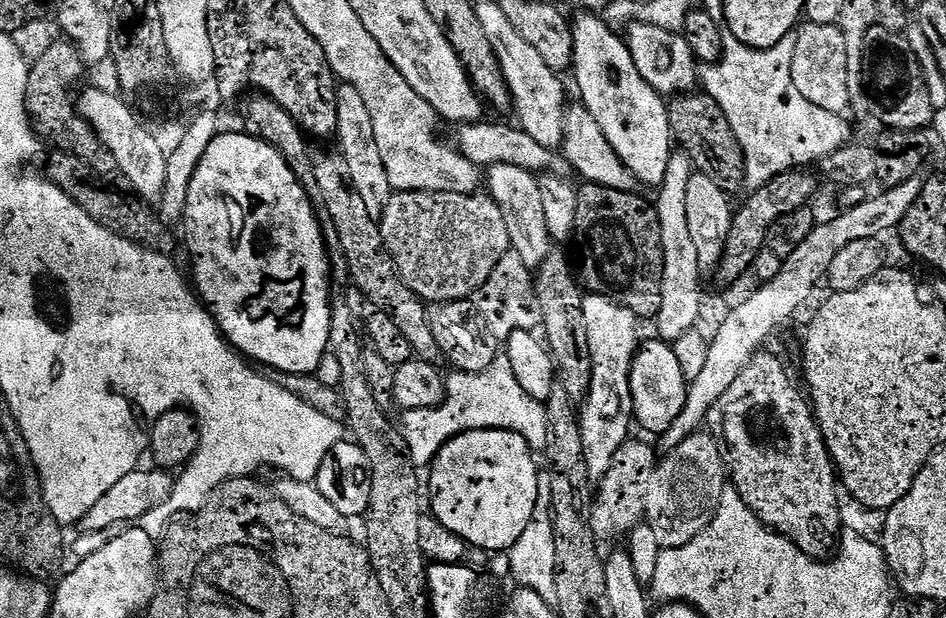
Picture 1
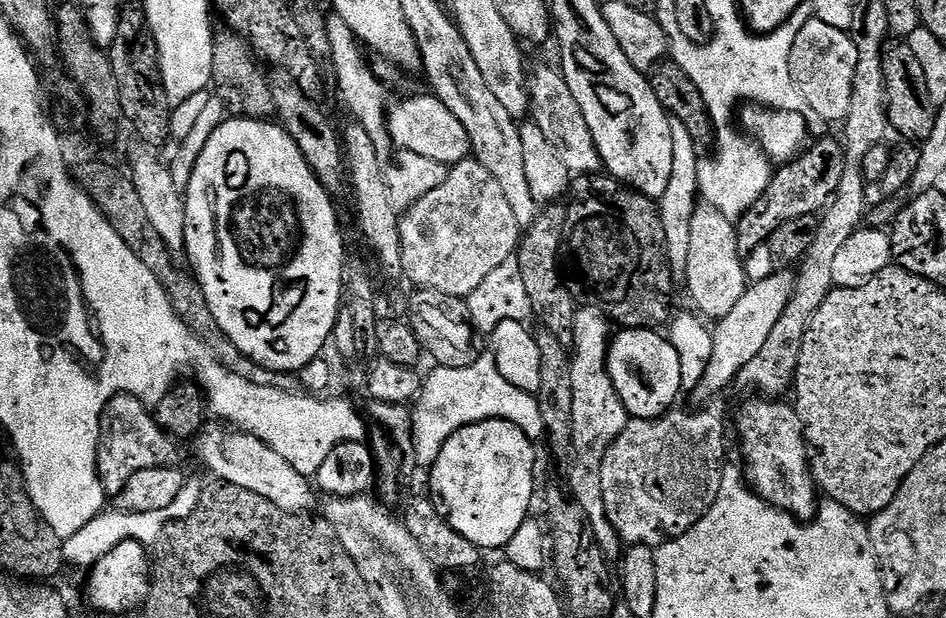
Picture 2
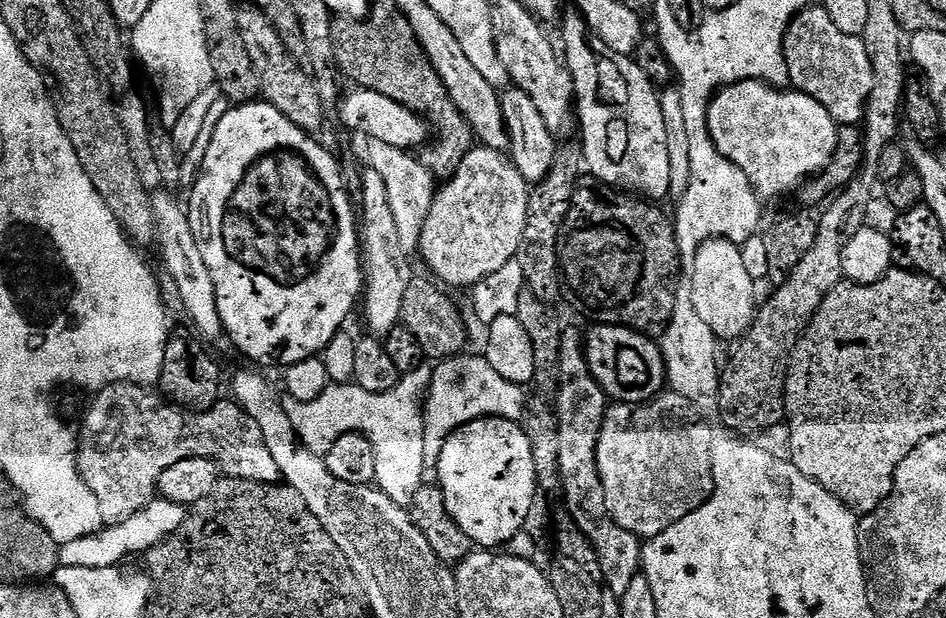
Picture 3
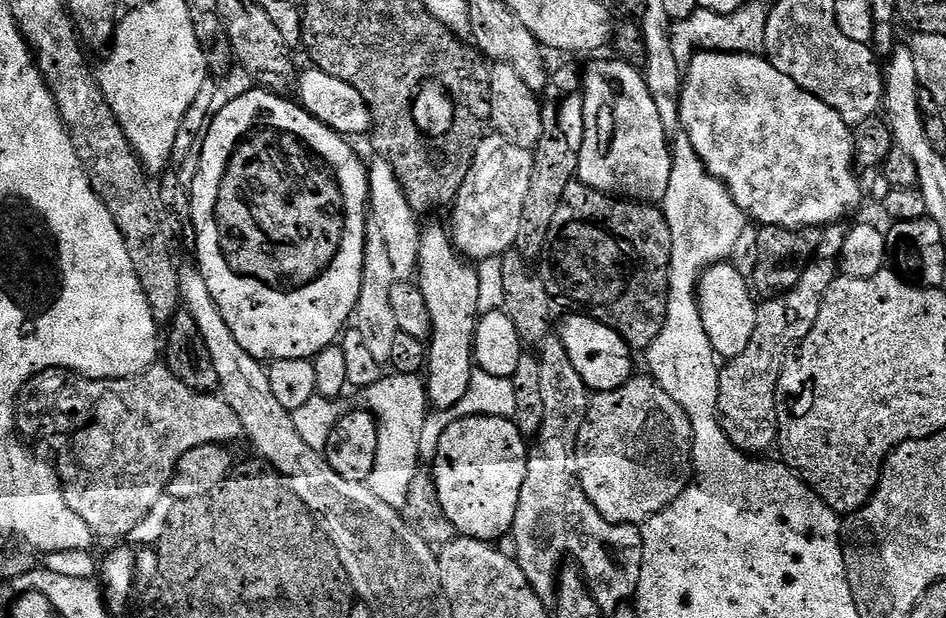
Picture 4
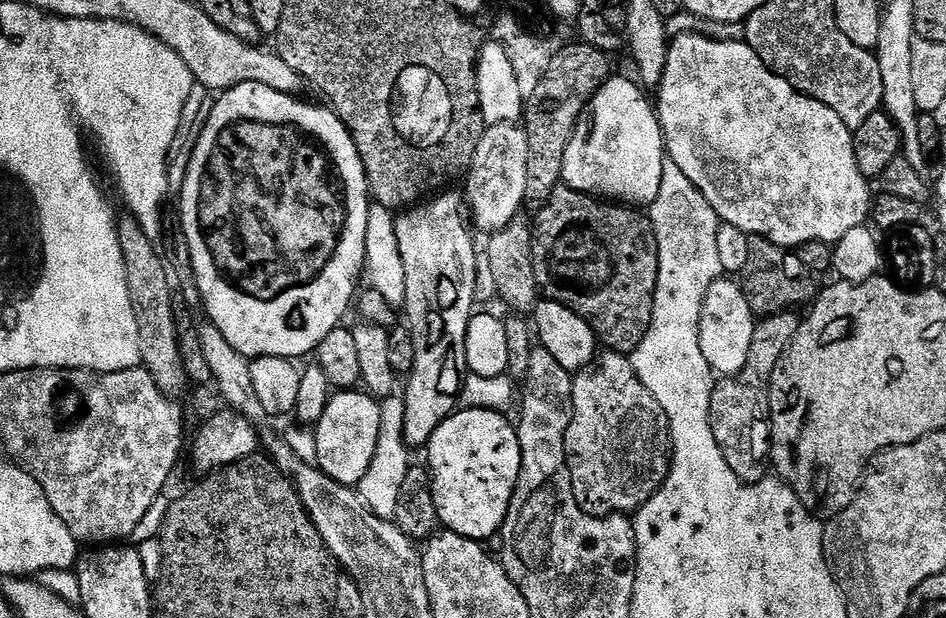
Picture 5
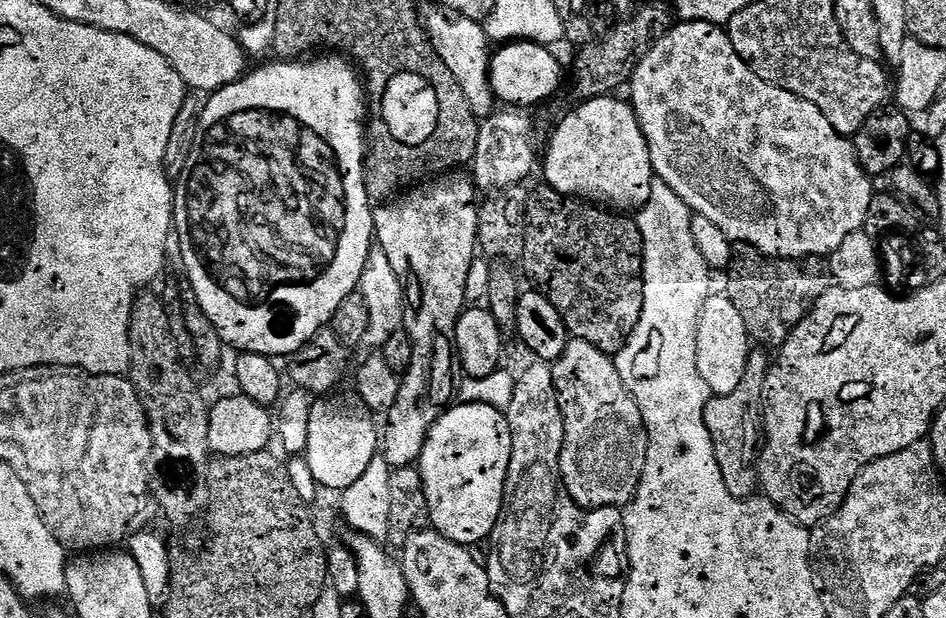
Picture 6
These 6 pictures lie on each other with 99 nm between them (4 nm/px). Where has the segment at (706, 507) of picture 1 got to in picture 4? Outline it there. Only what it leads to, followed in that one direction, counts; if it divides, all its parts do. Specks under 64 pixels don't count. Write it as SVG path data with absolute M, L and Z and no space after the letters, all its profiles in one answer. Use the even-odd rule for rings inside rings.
M637 375L629 380L627 384L622 385L618 390L597 392L591 397L588 419L580 427L580 434L576 438L575 446L575 456L577 458L576 475L580 479L581 488L585 491L586 498L594 504L594 509L602 514L602 518L606 519L607 522L621 526L644 525L649 518L657 516L659 512L666 510L672 505L688 488L694 478L692 423L690 418L682 410L682 406L678 406L678 402L674 402L674 398L670 398L670 394L666 394L666 390L662 390L660 384L657 384L655 380L647 375L644 375L645 377L639 376Z

